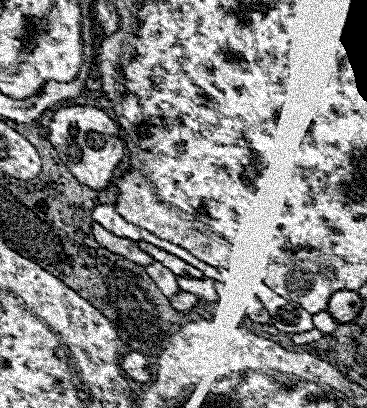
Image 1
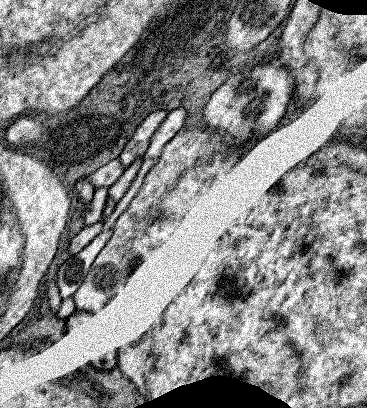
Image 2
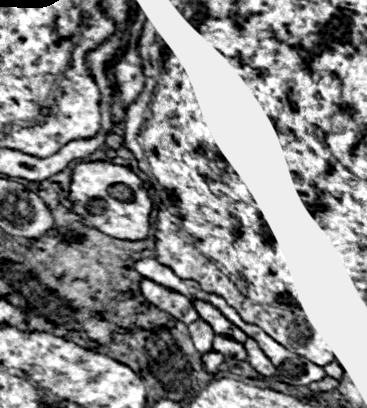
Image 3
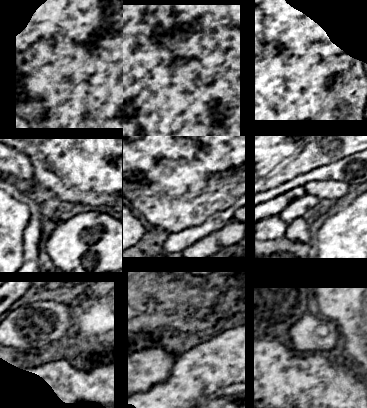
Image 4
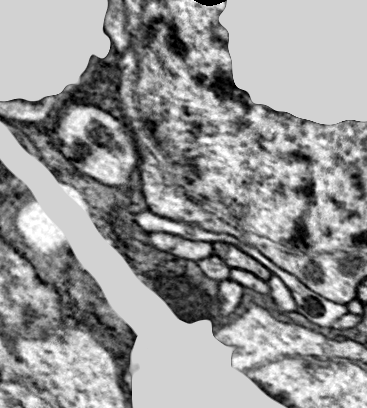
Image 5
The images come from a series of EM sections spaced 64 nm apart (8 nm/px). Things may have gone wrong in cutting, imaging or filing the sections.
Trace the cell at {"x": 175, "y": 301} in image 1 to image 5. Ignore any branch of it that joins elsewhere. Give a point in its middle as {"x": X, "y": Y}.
{"x": 230, "y": 295}

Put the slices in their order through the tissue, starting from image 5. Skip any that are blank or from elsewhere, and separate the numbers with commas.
5, 4, 3, 2, 1

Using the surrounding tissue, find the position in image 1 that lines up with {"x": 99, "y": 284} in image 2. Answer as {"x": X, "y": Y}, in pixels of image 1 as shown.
{"x": 305, "y": 288}

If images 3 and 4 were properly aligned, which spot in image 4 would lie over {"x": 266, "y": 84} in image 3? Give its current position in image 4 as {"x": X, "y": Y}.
{"x": 111, "y": 77}

